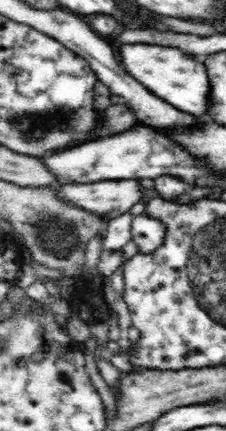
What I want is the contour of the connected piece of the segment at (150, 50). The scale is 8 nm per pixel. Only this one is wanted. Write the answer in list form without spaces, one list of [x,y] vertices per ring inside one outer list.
[[[147,43],[122,44],[119,55],[124,70],[157,97],[195,116],[208,113],[210,83],[202,59],[197,59],[179,48]]]

